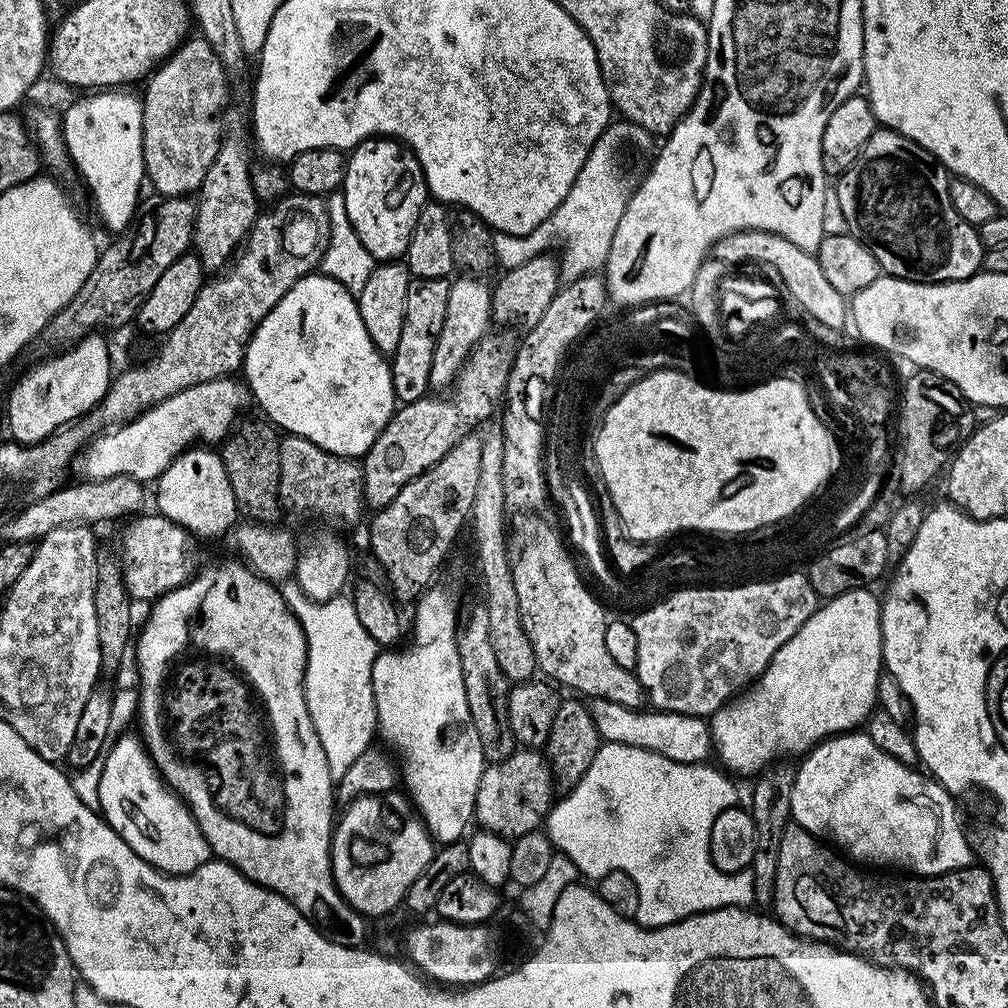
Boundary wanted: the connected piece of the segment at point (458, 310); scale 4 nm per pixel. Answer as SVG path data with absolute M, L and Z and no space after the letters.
M464 274L459 278L461 280L453 279L448 286L446 318L442 318L442 330L438 330L438 342L434 346L434 359L430 361L430 382L428 387L432 390L448 390L455 385L458 374L464 369L464 363L468 361L468 355L472 353L476 343L490 331L490 325L493 323L492 288L489 285L484 285L485 281L483 279L471 274Z

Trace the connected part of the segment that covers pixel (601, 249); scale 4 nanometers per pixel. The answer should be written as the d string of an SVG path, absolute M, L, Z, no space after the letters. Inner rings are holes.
M627 122L609 123L608 129L594 142L582 170L578 170L578 178L574 178L574 186L570 186L570 194L562 198L558 210L546 222L527 232L524 236L493 235L497 261L505 269L526 262L531 256L539 256L556 239L564 243L564 253L559 253L558 263L560 275L565 281L575 280L577 276L586 276L603 269L608 258L610 242L614 242L614 230L618 230L618 222L622 222L622 214L628 205L630 187L624 177L624 168L620 165L620 147L623 144L644 144L650 140L650 133L637 124Z

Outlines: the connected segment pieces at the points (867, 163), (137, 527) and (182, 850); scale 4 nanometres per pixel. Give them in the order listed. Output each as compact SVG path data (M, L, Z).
M883 126L877 127L876 133L870 138L870 142L866 142L866 150L862 150L862 154L858 154L858 158L854 162L854 166L850 166L850 170L846 170L835 181L834 184L834 204L840 207L840 212L844 215L847 231L851 235L856 236L870 250L870 254L874 254L874 258L878 258L881 269L889 276L896 276L900 280L916 280L919 284L949 284L955 280L968 280L971 276L981 271L984 263L985 246L980 240L980 233L977 225L966 222L958 214L958 210L954 210L954 202L950 202L950 190L948 189L948 181L950 173L940 159L934 154L930 154L922 146L915 144L910 138L906 138L900 132L894 132L891 128Z
M159 514L142 515L137 515L132 521L137 520L120 536L120 569L124 575L128 595L133 601L155 602L196 575L197 541L188 529L178 526L170 518Z
M121 735L117 739L121 740L117 744L115 741L103 757L102 782L98 782L99 811L106 823L128 843L130 850L138 854L138 858L142 858L159 872L169 872L171 876L184 876L187 872L192 872L198 866L213 859L212 847L206 842L188 805L161 780L156 770L156 763L148 757L148 751L144 748L144 741L139 735L128 735Z

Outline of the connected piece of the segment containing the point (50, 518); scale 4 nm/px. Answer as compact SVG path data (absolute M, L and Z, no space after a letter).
M115 476L114 478L79 481L72 486L63 485L39 499L22 511L16 513L3 525L4 538L9 542L37 541L50 530L59 528L63 524L95 524L104 520L112 520L122 514L133 515L144 502L145 485L129 476Z

